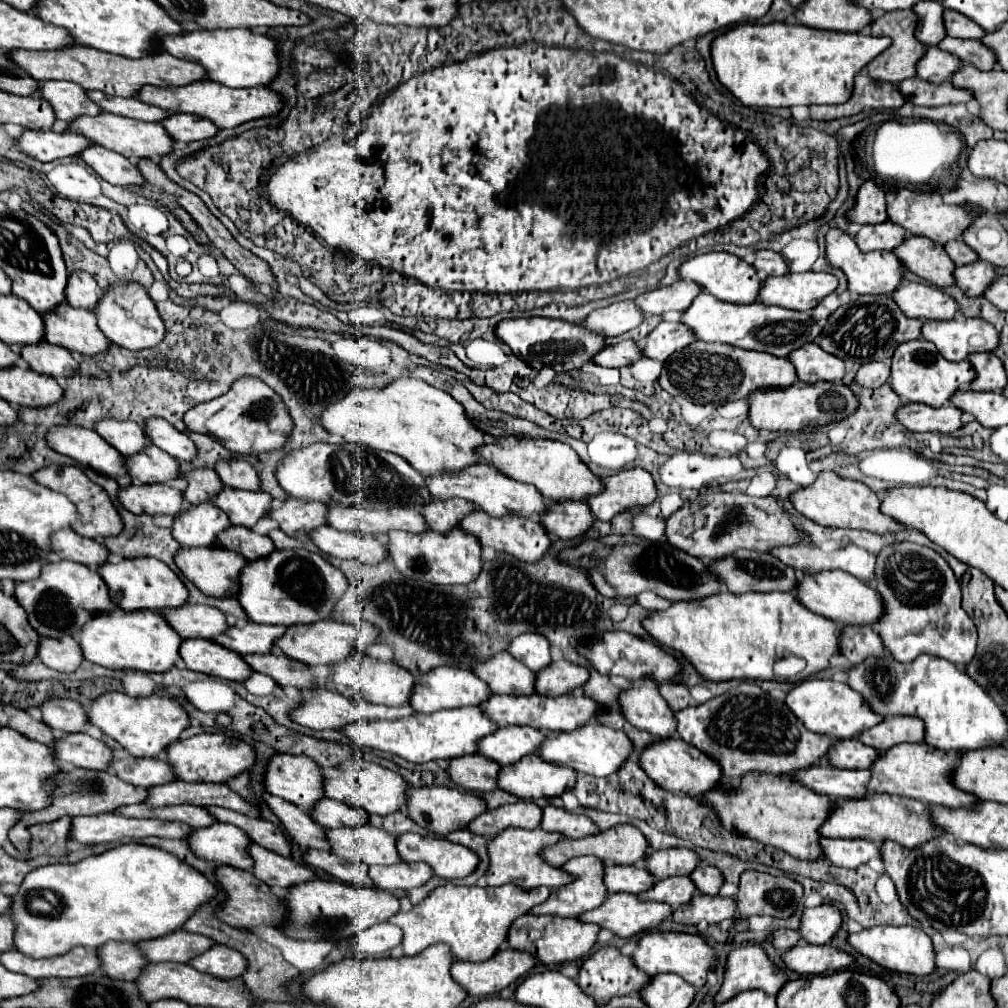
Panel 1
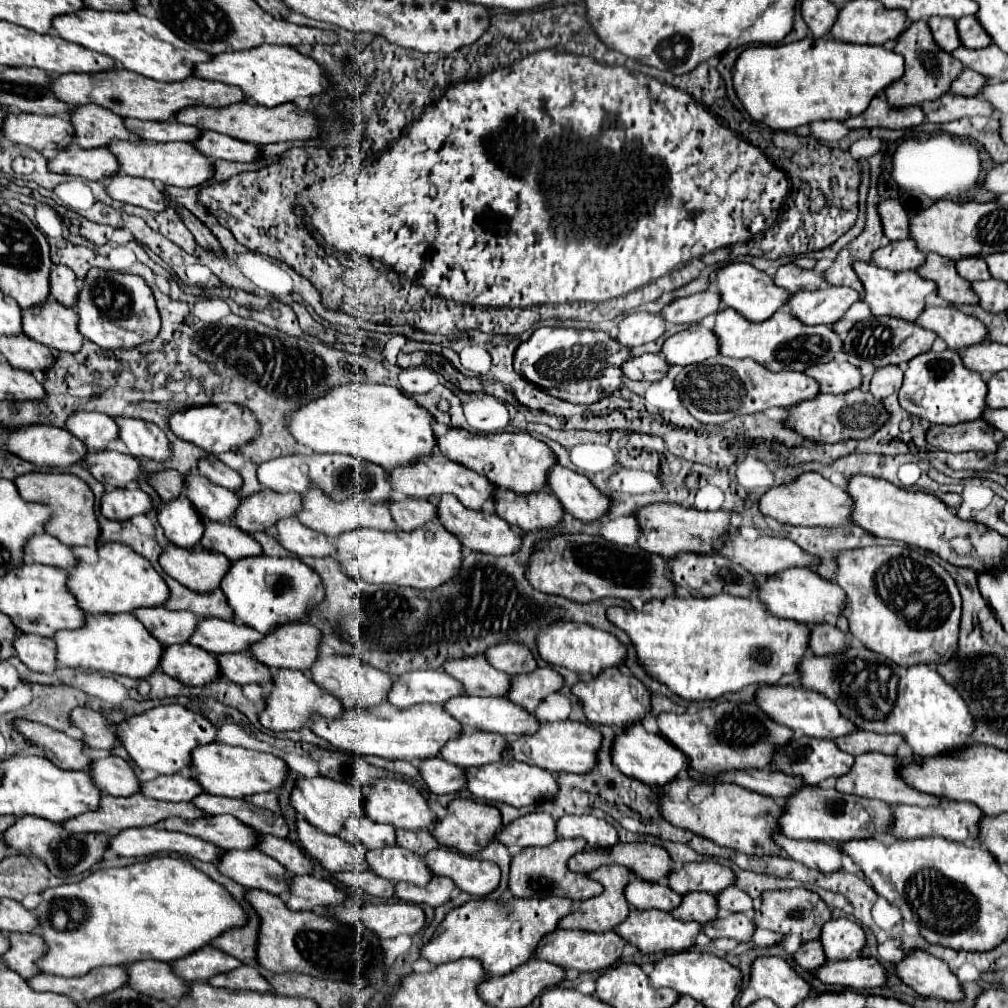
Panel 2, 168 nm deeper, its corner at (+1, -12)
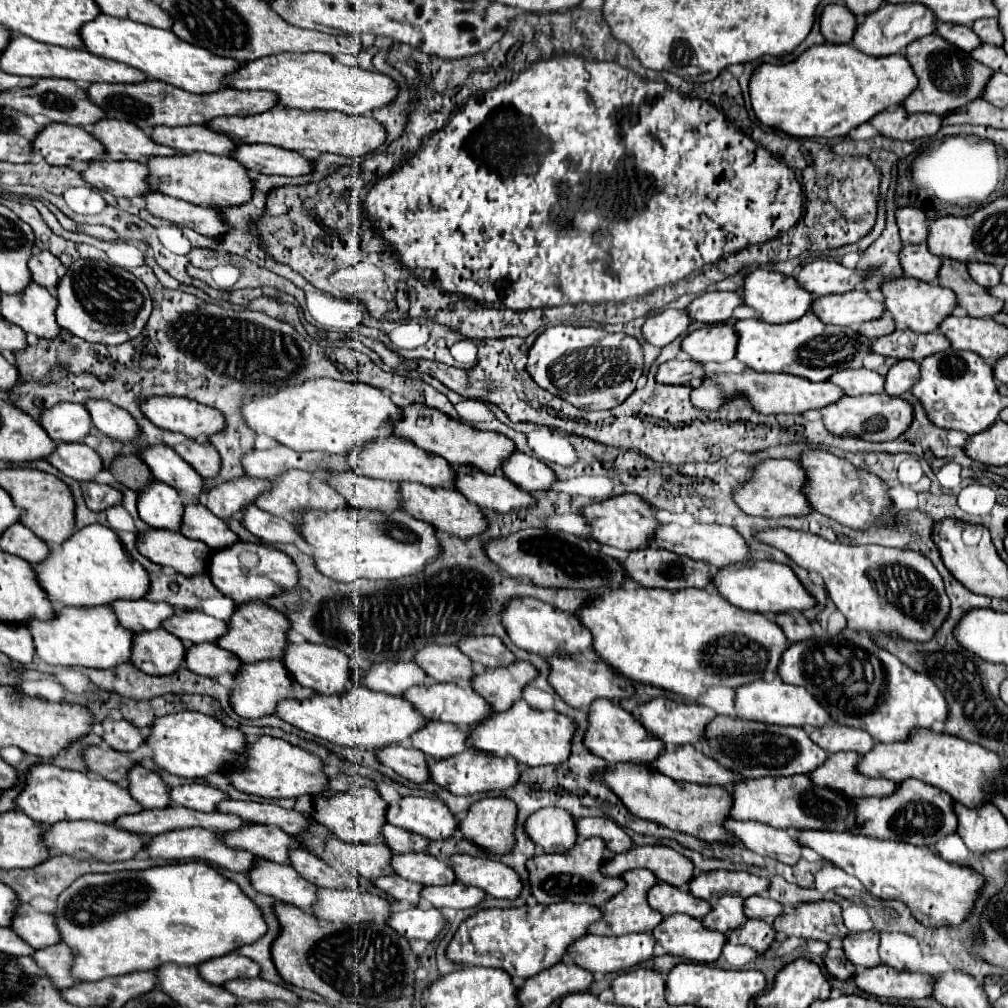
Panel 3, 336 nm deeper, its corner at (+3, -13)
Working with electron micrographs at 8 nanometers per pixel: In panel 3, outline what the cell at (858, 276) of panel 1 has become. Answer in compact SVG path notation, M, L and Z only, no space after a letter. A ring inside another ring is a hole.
M890 278L880 286L884 294L884 308L890 312L896 328L908 328L912 332L934 332L938 324L956 308L956 296L952 290L938 286L936 282L920 282L916 278Z

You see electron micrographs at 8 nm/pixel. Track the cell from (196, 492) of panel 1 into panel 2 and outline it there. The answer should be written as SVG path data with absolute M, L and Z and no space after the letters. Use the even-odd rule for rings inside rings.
M164 469L158 473L148 475L148 483L156 489L156 493L160 495L162 501L172 501L178 495L184 493L184 483L182 483L182 475L174 469Z

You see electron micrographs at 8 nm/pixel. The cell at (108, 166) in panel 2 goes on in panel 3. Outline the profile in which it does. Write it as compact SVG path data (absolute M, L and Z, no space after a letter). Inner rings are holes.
M90 160L86 162L86 170L82 170L80 174L86 184L102 192L110 192L114 196L134 198L144 196L150 190L150 186L144 182L148 174L146 166L132 160L120 160L120 162Z

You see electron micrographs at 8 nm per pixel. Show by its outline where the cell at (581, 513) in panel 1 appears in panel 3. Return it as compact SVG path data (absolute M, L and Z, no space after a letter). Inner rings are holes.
M456 466L456 490L470 502L476 502L484 510L498 514L510 514L514 510L530 510L536 506L536 498L520 490L504 474L484 474L470 466Z

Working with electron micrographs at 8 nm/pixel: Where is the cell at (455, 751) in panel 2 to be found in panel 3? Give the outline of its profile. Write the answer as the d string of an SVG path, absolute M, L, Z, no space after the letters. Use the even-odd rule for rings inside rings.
M428 722L420 734L414 734L410 740L414 748L422 750L430 758L444 760L456 754L462 754L468 746L468 736L472 728L468 726L456 726L456 724L444 724L444 722Z

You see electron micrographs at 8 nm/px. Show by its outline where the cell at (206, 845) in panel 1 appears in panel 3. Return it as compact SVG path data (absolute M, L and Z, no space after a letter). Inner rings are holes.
M266 858L256 860L254 868L248 872L248 880L258 892L302 910L308 910L316 900L314 884L304 880L292 866L270 862Z

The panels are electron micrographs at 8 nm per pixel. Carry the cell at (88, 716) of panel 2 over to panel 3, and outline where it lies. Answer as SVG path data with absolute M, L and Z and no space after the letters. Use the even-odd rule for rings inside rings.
M104 718L100 724L104 728L104 742L118 752L134 752L144 744L144 736L140 734L140 730L126 720Z

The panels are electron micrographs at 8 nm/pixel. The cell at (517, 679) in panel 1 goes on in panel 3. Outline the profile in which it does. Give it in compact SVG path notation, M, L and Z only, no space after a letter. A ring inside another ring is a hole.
M424 646L414 656L416 664L436 682L472 682L476 676L472 660L458 646Z

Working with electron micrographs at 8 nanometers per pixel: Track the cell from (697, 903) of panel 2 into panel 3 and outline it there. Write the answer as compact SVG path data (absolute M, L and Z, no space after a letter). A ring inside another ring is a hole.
M720 896L712 902L712 910L700 920L706 928L728 932L738 928L746 920L742 912L742 898L738 896Z

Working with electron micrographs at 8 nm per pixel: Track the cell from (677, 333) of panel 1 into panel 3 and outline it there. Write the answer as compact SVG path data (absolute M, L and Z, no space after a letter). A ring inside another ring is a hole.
M708 324L682 338L682 352L694 362L726 362L736 354L736 332L730 324Z

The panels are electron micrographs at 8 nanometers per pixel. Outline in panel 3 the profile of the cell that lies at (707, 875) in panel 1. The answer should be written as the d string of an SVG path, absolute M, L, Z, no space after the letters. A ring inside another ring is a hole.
M750 896L744 900L744 914L748 918L774 920L778 914L782 914L782 906L766 896Z

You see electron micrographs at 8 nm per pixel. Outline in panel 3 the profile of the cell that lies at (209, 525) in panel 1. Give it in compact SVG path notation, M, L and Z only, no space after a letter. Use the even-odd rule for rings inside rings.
M154 480L138 494L138 514L152 528L180 532L184 502L172 486Z

